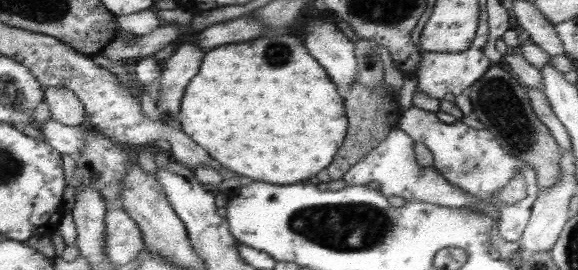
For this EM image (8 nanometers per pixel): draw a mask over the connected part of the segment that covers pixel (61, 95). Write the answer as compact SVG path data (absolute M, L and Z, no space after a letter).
M50 86L47 90L48 104L54 120L66 126L80 126L89 122L89 114L84 102L74 90L60 86Z

